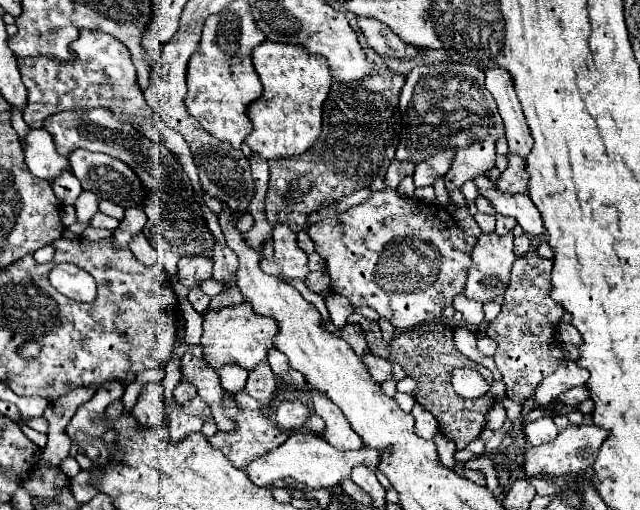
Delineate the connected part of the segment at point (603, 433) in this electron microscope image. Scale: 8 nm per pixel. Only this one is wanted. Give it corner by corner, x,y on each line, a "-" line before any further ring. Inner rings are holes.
594,423
586,425
568,425
558,433
558,437
546,445
532,447
530,451
524,451
524,471
528,477
540,475
540,473
552,473
552,475
568,475
568,473
582,473
592,467
596,461
596,451
600,445
608,439
608,431
596,427

